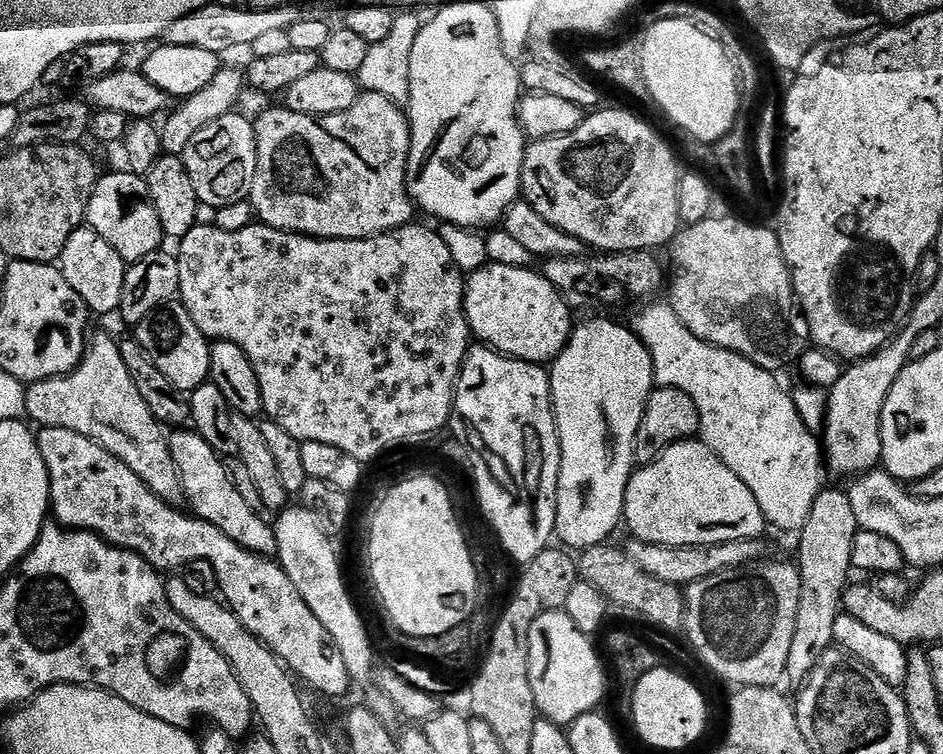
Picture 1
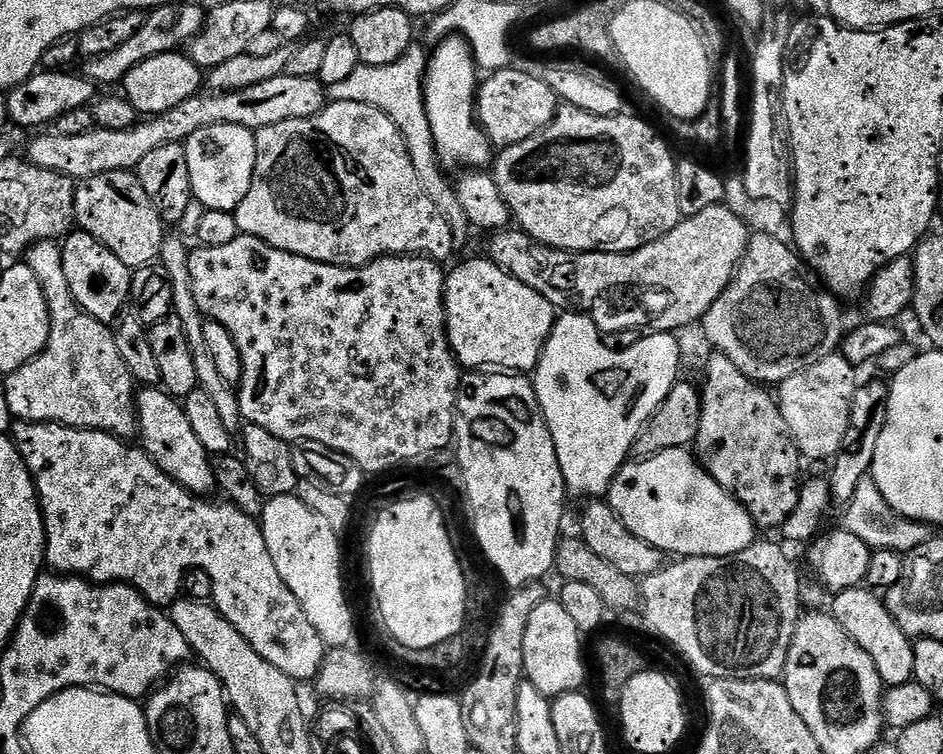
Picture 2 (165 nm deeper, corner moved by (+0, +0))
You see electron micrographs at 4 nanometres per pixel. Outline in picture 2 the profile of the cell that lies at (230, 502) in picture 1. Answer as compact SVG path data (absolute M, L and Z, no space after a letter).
M156 386L145 387L136 398L136 418L139 443L167 476L197 496L207 497L211 493L208 491L216 488L210 453L198 442L184 413L184 405L177 397L169 396Z

